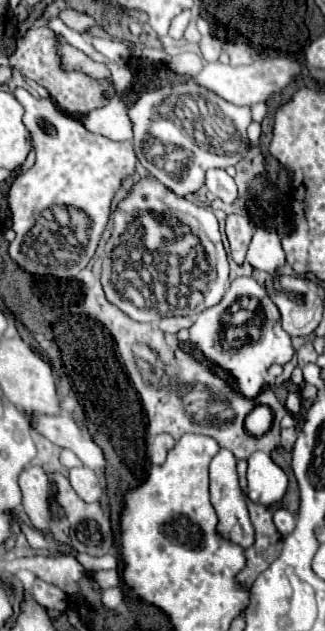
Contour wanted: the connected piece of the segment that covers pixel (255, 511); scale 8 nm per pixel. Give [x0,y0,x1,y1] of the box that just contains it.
[235,459,283,589]

